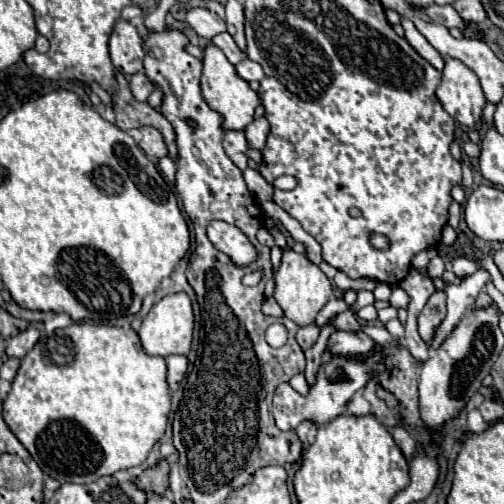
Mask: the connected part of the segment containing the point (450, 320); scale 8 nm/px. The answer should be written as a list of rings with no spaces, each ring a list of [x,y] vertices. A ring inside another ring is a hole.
[[[479,269],[477,273],[469,275],[463,279],[463,283],[457,285],[457,289],[449,289],[449,285],[445,287],[441,281],[435,281],[435,287],[443,287],[445,295],[447,295],[447,315],[445,319],[439,323],[439,327],[433,333],[433,339],[429,343],[429,347],[437,349],[455,329],[455,325],[459,323],[459,319],[469,311],[469,307],[475,303],[477,295],[481,293],[481,289],[485,287],[485,283],[489,281],[489,273]]]

